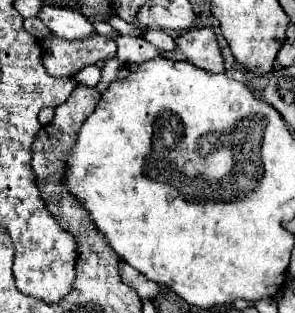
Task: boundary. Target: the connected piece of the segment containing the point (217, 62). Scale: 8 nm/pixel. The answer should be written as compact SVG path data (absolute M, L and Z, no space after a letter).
M194 28L176 38L178 48L166 54L172 60L188 60L198 68L210 72L224 72L224 62L220 48L216 44L216 36L210 28Z

